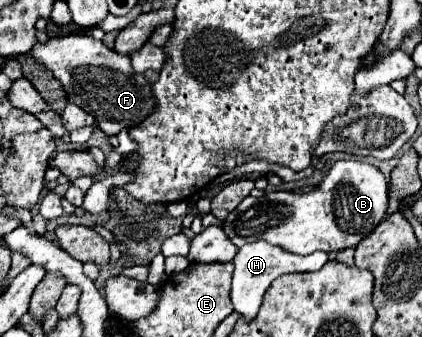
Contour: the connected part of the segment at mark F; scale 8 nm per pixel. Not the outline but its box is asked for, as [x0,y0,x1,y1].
[28,34,154,134]

